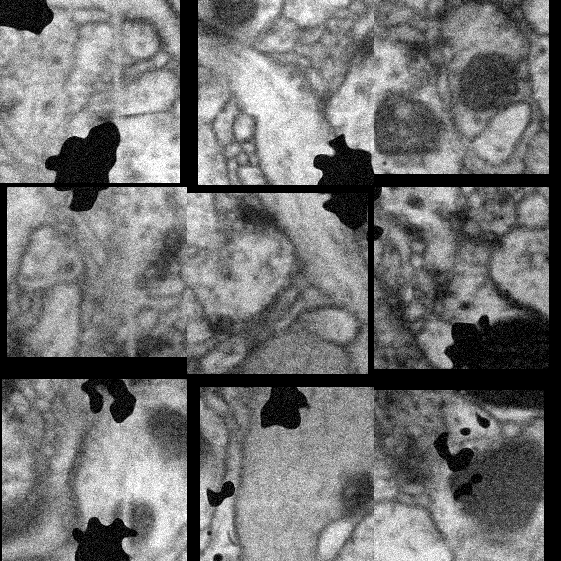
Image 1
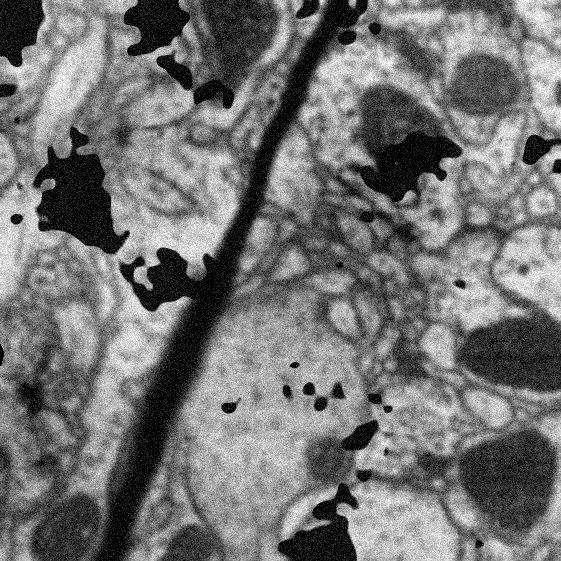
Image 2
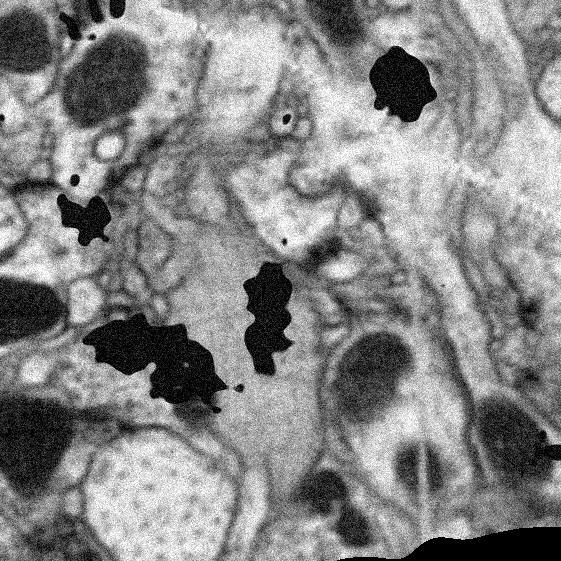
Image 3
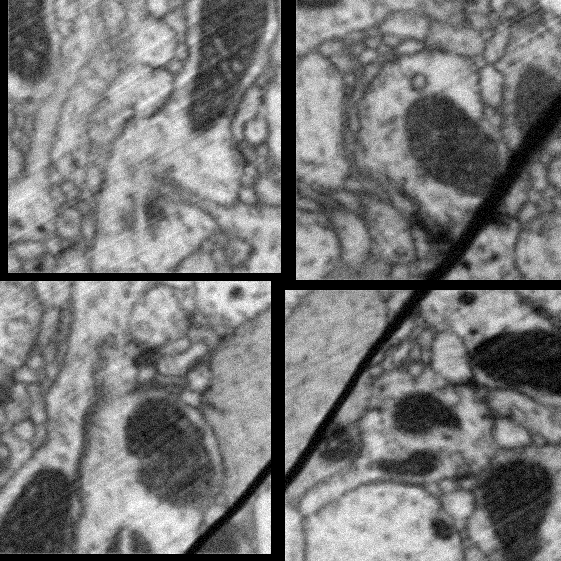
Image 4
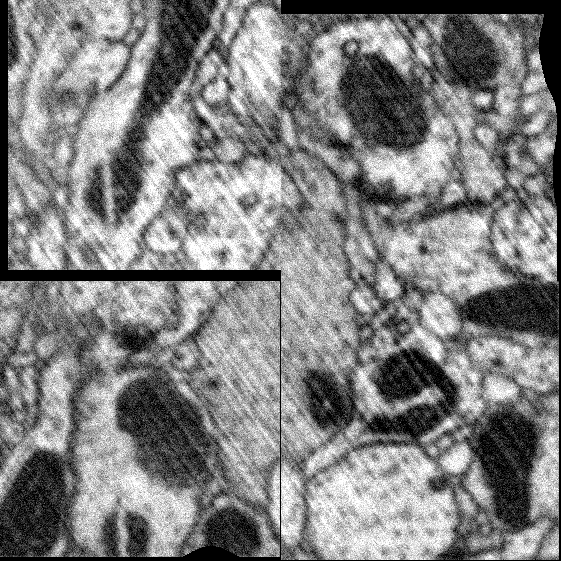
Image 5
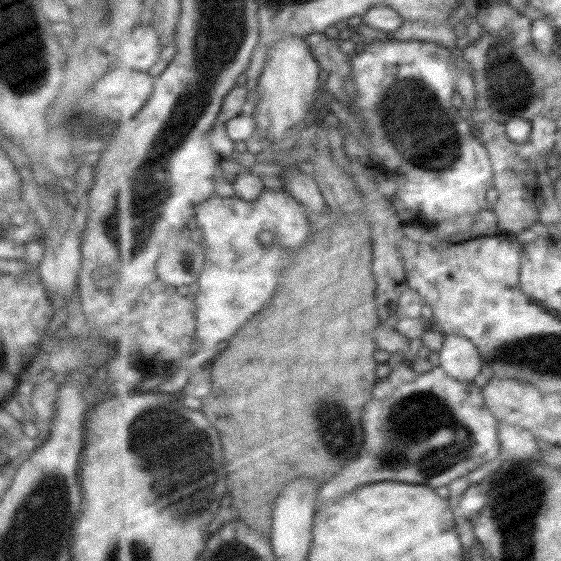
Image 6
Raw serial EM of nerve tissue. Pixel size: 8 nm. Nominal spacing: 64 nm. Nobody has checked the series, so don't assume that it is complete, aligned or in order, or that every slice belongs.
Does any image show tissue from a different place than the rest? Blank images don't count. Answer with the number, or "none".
none

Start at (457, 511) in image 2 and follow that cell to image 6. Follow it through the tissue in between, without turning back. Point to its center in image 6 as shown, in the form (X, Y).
(532, 527)

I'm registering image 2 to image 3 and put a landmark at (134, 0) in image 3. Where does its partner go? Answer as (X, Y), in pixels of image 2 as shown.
(367, 52)

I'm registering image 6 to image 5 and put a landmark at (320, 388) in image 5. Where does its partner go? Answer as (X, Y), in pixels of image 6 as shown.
(334, 422)

